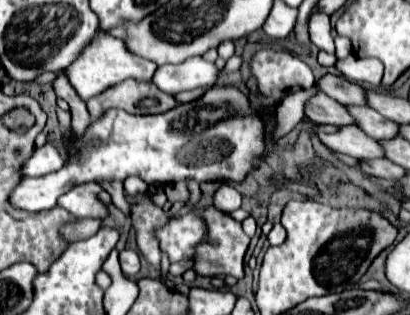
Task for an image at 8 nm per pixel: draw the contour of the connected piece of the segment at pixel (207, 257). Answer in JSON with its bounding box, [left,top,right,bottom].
[195,207,249,279]

